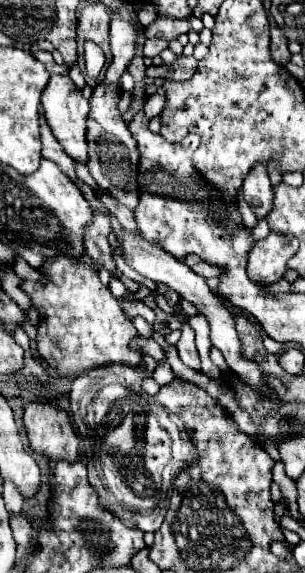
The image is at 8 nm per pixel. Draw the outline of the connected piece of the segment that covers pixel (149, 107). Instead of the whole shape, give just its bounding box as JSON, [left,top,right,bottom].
[144,88,165,119]

